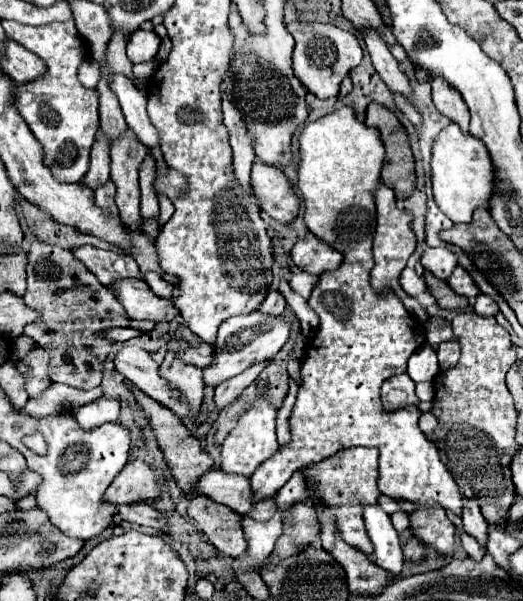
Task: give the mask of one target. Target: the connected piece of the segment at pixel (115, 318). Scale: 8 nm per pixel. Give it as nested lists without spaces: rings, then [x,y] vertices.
[[[31,236],[27,252],[27,292],[23,300],[29,308],[39,312],[39,320],[27,324],[23,334],[55,350],[51,356],[51,380],[79,390],[99,386],[103,360],[111,346],[111,340],[99,338],[99,332],[111,326],[127,326],[129,322],[113,292],[99,284],[97,276],[79,264],[69,250]]]

